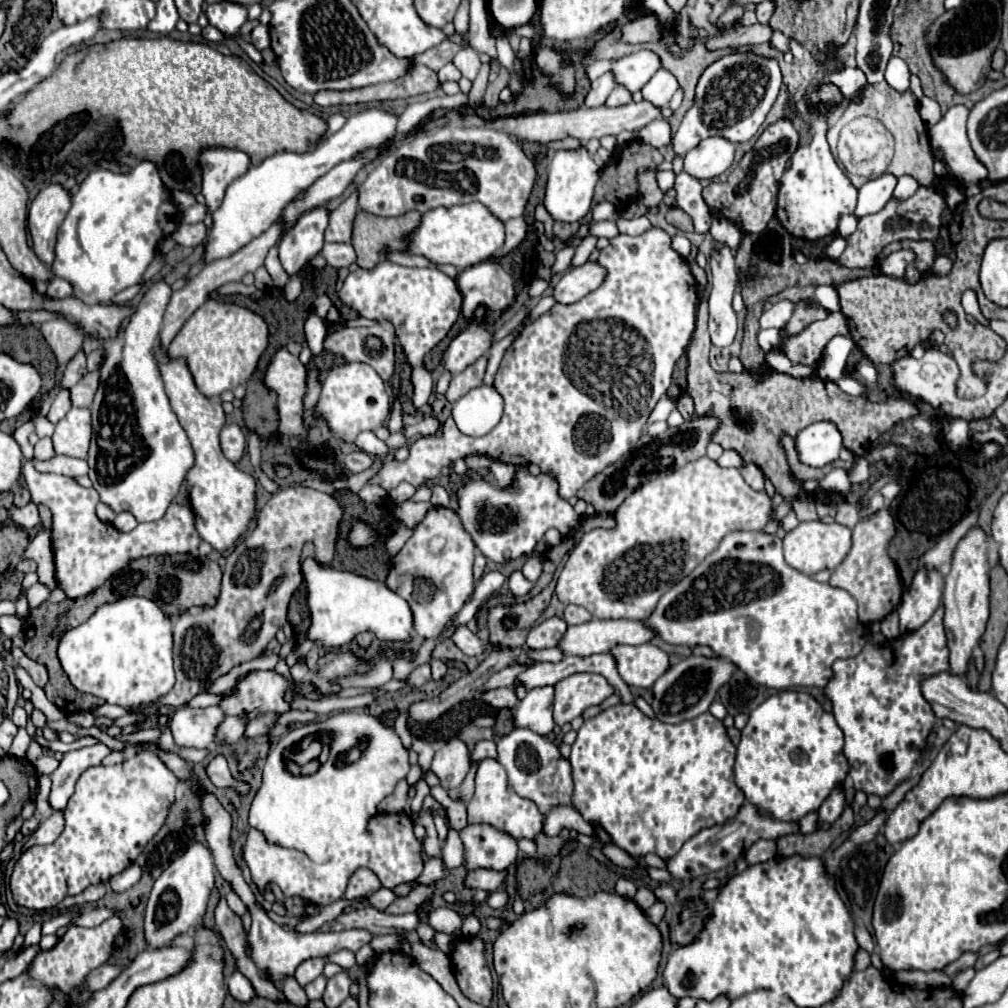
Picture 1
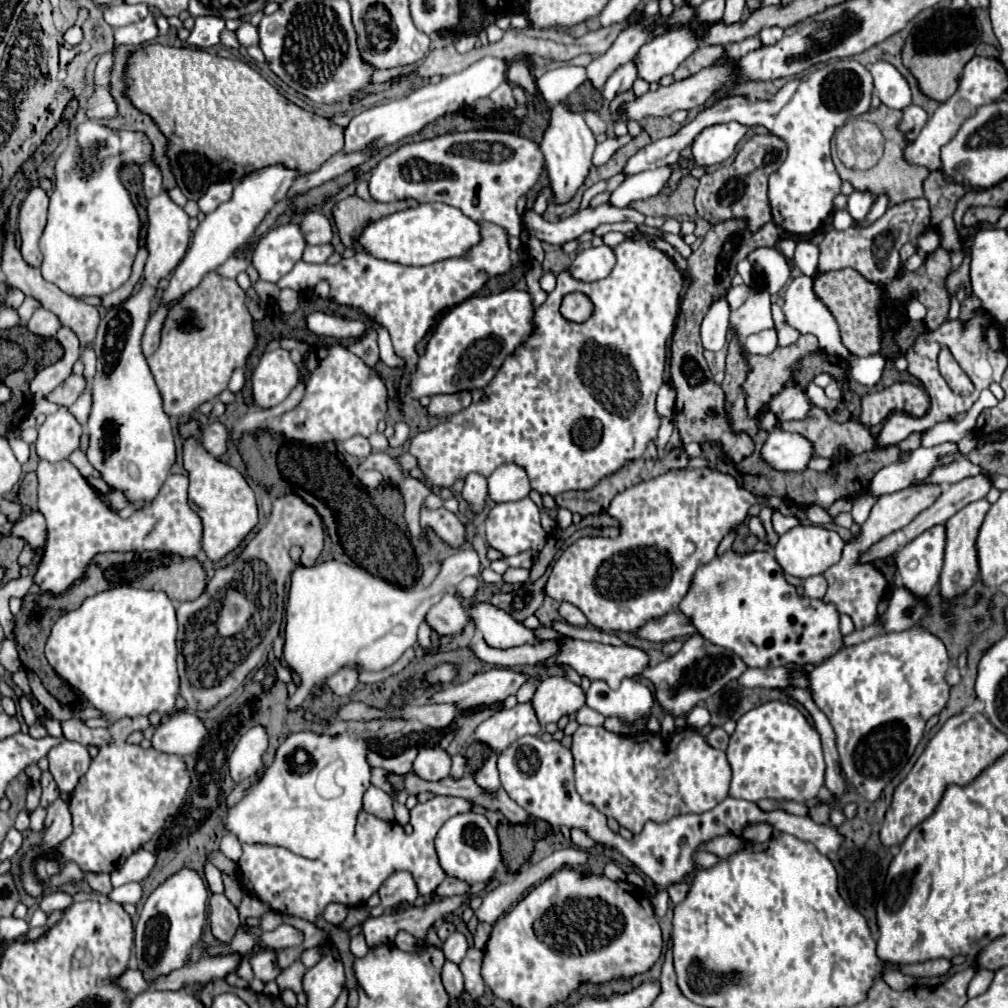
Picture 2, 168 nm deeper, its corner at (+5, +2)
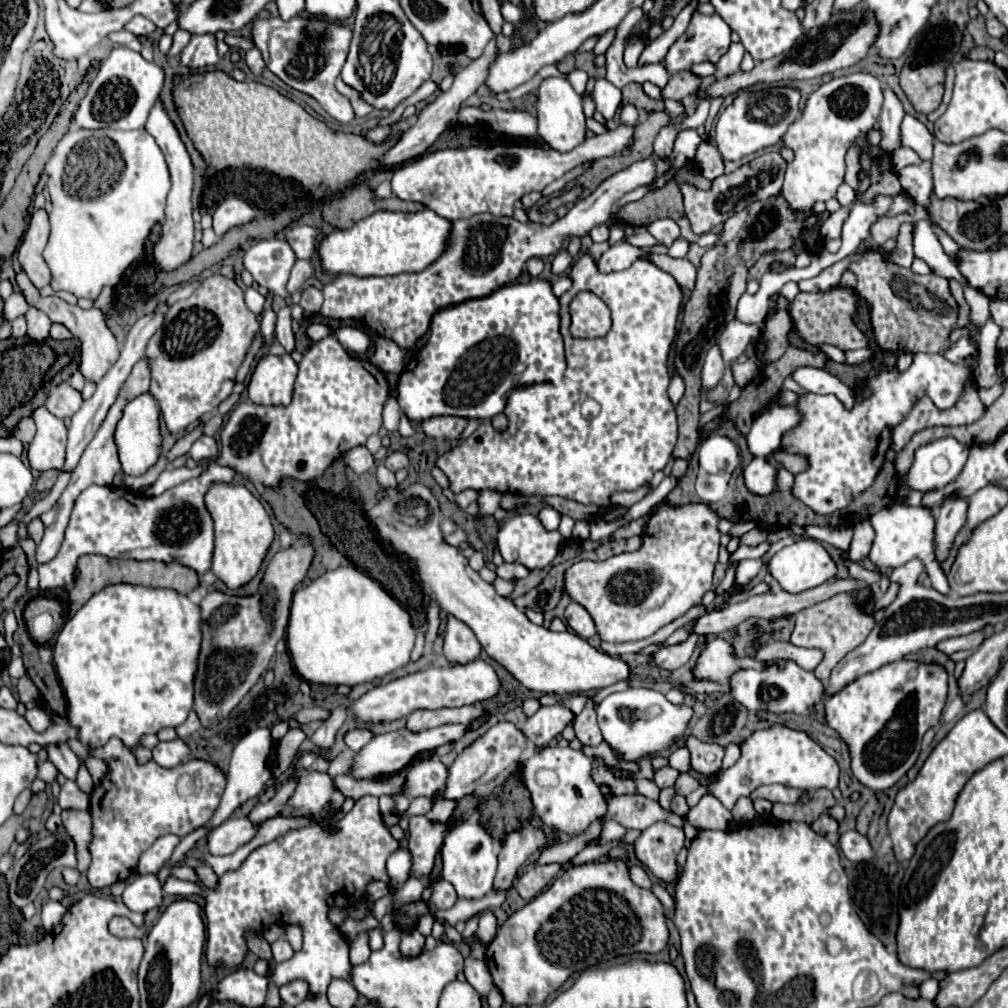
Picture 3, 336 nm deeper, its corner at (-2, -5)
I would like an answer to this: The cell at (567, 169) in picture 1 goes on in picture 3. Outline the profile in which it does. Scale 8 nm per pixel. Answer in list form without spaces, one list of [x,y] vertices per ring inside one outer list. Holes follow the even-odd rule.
[[[545,78],[537,88],[535,112],[539,130],[537,134],[555,150],[567,152],[585,140],[585,114],[581,108],[581,96],[565,78]]]

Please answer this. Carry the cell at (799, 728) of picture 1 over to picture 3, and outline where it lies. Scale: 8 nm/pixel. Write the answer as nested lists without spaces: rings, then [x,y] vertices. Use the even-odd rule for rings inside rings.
[[[781,724],[767,730],[757,730],[741,746],[741,758],[723,772],[719,782],[709,782],[687,794],[687,804],[693,808],[705,794],[713,794],[721,804],[731,810],[737,798],[749,796],[757,786],[763,784],[783,784],[789,788],[837,788],[841,768],[833,756],[829,756],[819,744],[815,744],[805,732],[789,730]]]

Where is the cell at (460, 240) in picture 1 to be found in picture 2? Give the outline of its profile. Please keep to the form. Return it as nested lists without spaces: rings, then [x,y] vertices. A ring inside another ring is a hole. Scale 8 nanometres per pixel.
[[[422,203],[370,223],[358,237],[358,243],[378,259],[402,265],[430,265],[444,259],[464,257],[474,245],[480,243],[480,239],[480,225],[470,217],[464,217],[460,209],[444,203]]]

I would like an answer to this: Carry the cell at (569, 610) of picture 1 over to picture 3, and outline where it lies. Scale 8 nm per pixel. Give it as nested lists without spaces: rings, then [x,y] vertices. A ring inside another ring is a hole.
[[[571,602],[567,606],[567,610],[565,610],[565,620],[567,620],[567,624],[573,628],[573,632],[577,636],[581,636],[585,640],[591,638],[591,636],[595,636],[595,622],[593,622],[593,618],[589,616],[589,612],[581,604]]]

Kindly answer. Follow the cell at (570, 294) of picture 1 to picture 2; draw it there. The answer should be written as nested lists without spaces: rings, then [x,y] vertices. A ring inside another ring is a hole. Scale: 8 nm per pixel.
[[[600,245],[600,247],[590,247],[590,249],[584,249],[576,255],[576,259],[572,261],[570,265],[570,273],[572,277],[576,277],[578,281],[584,281],[584,283],[592,283],[592,281],[600,281],[604,279],[612,267],[614,267],[616,259],[614,259],[614,253],[610,247],[606,245]]]

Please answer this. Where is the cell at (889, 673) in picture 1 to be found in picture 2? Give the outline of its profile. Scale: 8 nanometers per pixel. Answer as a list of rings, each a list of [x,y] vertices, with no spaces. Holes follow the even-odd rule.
[[[914,625],[912,629],[906,629],[900,633],[896,631],[880,633],[860,645],[844,647],[832,659],[814,667],[812,671],[806,671],[804,667],[798,667],[798,665],[794,667],[782,665],[776,669],[746,669],[740,675],[738,683],[744,687],[778,687],[780,689],[780,687],[800,685],[800,689],[808,689],[818,709],[826,713],[836,733],[840,767],[848,783],[852,783],[864,799],[876,801],[882,795],[884,787],[898,775],[898,771],[912,757],[918,741],[922,739],[926,721],[944,709],[950,693],[950,685],[944,681],[948,667],[950,663],[948,663],[948,653],[944,643],[926,627]]]

